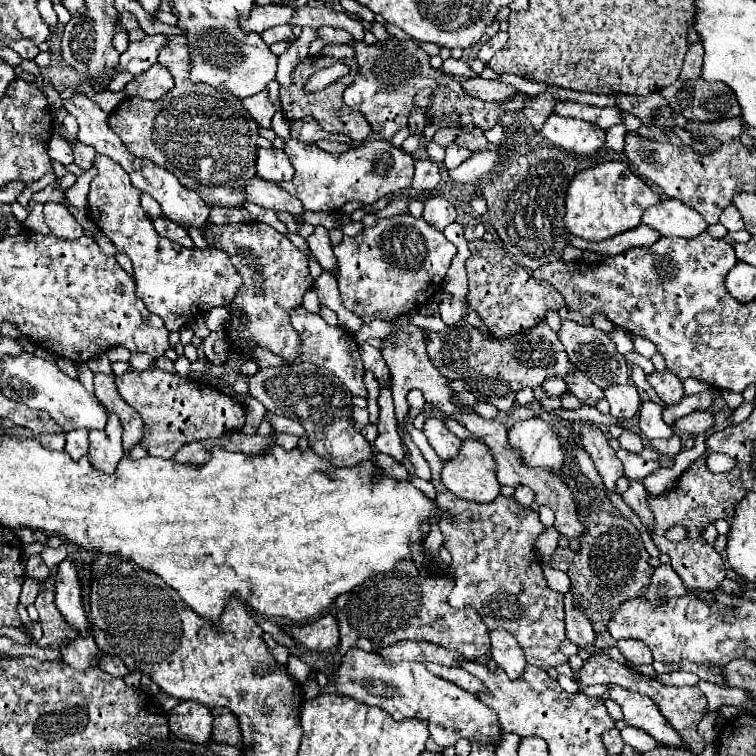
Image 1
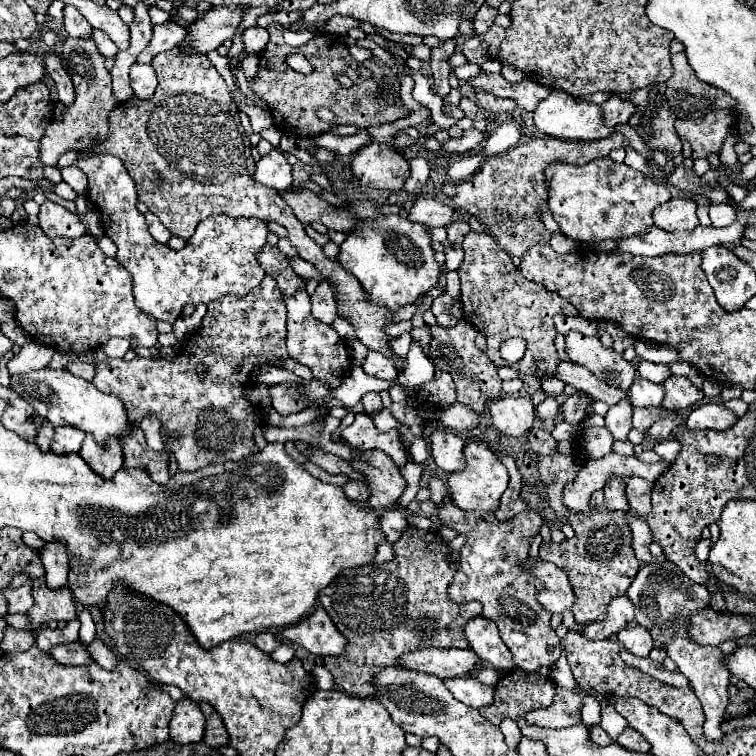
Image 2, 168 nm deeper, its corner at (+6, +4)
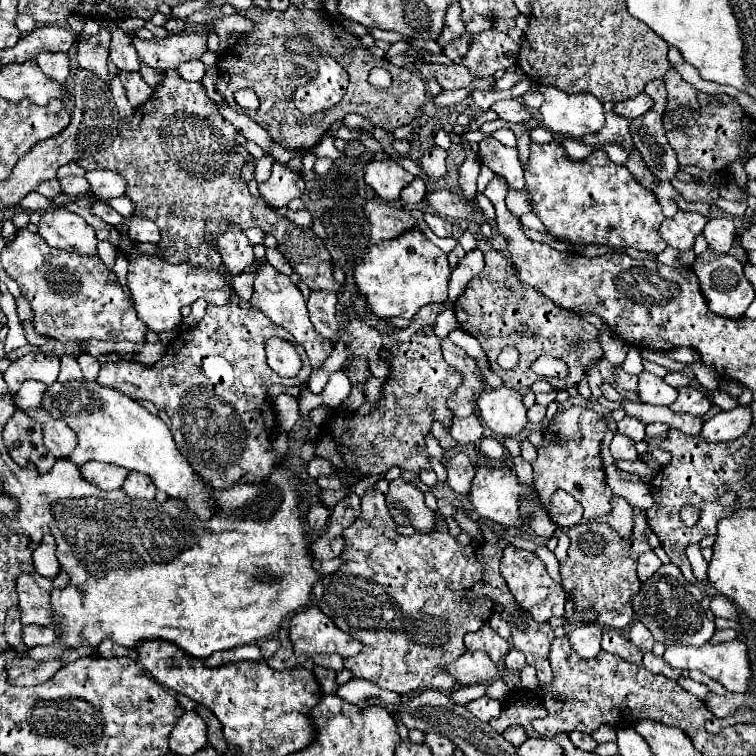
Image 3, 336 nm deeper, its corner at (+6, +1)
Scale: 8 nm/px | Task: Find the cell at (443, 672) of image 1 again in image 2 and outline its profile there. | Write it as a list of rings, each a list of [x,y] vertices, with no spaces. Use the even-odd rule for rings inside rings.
[[[460,676],[460,678],[444,678],[444,686],[454,694],[456,700],[464,702],[470,708],[482,708],[492,704],[492,688],[480,684],[474,676]]]

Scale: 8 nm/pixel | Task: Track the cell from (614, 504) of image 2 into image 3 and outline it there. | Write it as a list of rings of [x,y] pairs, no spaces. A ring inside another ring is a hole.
[[[614,497],[612,501],[612,513],[608,517],[608,525],[618,531],[622,539],[632,539],[632,527],[634,527],[634,517],[632,517],[632,507],[622,499]]]

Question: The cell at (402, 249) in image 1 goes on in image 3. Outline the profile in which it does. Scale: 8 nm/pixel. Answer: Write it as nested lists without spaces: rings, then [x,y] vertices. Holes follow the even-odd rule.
[[[412,229],[392,241],[380,241],[366,249],[364,257],[356,263],[354,281],[358,289],[366,293],[374,315],[412,319],[422,305],[448,299],[450,273],[452,269],[448,267],[446,253],[430,243],[418,229]]]

